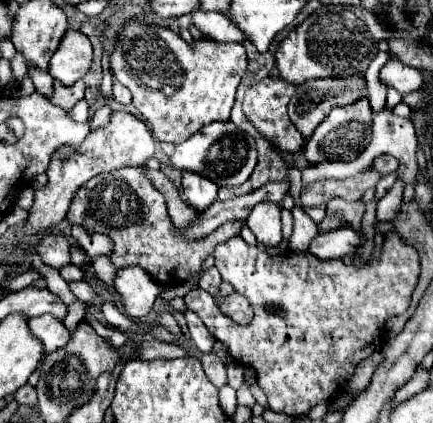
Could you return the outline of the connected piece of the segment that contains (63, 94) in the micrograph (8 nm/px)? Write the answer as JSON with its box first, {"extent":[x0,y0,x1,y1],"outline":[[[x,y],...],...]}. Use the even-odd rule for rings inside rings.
{"extent":[49,80,85,110],"outline":[[[81,80],[73,86],[65,86],[61,82],[55,82],[55,92],[49,100],[65,110],[71,110],[83,98],[83,92],[85,92],[85,84]]]}

